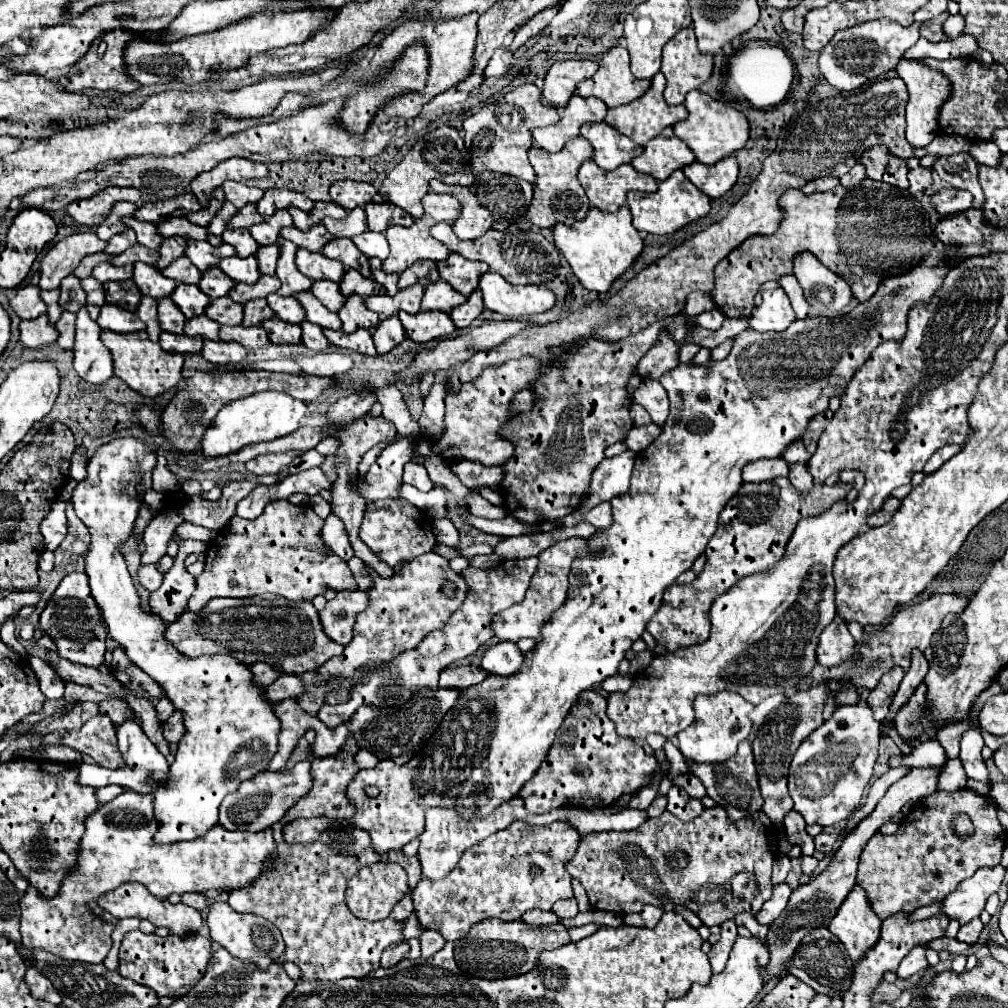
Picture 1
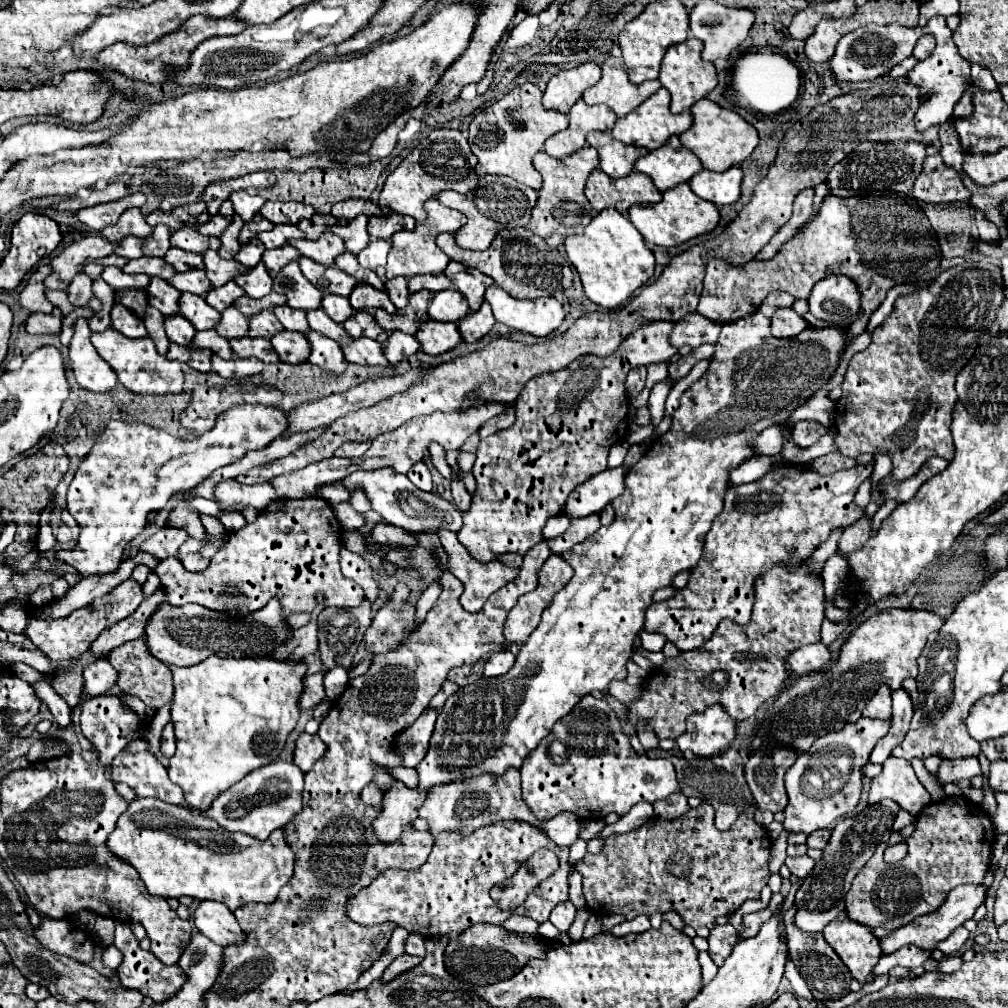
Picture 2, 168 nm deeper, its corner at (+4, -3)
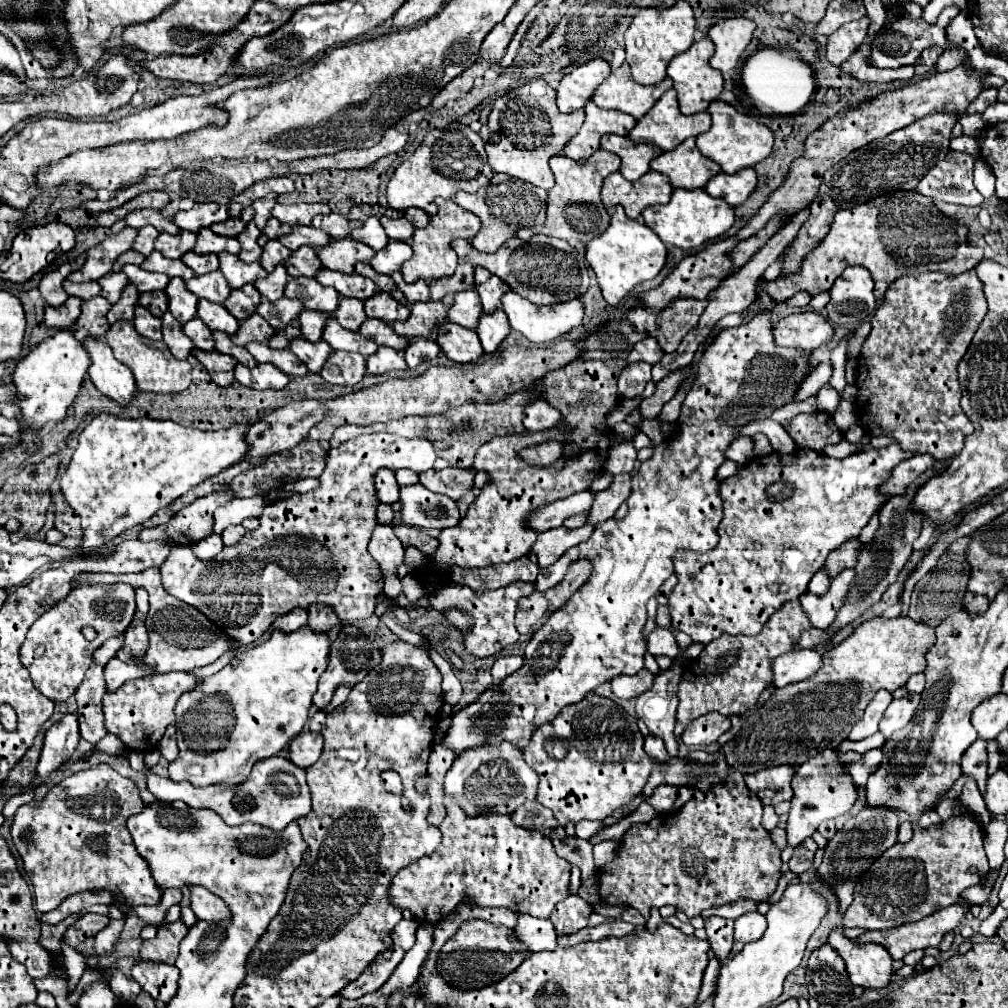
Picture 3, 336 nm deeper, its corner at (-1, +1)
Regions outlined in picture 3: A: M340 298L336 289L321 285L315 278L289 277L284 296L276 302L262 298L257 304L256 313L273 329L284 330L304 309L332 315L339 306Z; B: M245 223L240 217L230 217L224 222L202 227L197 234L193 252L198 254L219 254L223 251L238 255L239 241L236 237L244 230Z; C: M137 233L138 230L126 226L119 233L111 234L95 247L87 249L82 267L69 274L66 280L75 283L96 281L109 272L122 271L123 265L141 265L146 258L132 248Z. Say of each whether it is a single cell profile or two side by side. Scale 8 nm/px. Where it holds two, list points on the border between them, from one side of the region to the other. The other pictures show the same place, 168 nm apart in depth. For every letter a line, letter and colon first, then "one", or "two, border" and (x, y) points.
A: two, border (284, 296), (297, 298), (304, 308)
B: two, border (208, 228), (218, 234), (235, 238)
C: two, border (132, 248), (126, 250), (111, 265), (112, 271)

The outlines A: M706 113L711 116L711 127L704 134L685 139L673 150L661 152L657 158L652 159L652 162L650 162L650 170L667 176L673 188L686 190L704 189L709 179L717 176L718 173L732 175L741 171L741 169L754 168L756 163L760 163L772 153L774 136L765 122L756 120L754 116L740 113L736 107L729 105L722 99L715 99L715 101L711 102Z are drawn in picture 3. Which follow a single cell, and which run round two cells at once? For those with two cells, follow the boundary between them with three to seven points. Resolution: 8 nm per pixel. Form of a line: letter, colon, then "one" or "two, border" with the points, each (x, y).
A: two, border (694, 137), (698, 150), (710, 158), (721, 171)

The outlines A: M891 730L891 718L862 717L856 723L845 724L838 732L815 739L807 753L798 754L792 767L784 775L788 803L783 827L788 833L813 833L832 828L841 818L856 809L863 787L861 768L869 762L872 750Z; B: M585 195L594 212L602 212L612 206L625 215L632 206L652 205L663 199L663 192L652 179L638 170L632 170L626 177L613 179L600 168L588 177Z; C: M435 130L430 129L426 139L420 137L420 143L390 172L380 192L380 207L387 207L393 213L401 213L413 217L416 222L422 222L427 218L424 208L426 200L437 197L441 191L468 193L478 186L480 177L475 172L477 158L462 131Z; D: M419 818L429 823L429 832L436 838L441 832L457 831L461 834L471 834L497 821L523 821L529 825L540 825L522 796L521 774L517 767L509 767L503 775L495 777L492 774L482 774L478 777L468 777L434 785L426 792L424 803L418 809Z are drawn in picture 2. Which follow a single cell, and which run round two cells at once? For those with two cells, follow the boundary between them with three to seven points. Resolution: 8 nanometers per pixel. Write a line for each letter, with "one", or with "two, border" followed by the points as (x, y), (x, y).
A: one
B: one
C: one
D: one

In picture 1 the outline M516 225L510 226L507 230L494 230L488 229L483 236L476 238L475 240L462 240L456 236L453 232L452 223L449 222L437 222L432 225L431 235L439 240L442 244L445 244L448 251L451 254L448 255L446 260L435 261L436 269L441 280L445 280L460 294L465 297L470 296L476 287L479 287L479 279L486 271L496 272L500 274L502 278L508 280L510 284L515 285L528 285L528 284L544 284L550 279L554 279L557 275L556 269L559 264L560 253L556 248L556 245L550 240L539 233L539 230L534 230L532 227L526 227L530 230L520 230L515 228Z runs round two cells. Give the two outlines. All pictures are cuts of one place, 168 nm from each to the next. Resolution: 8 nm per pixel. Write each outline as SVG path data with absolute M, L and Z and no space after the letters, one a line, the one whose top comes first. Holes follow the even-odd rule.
M437 222L432 225L431 235L445 244L451 253L460 254L467 260L485 262L489 271L500 274L502 278L508 280L510 284L528 285L544 284L557 275L556 269L559 264L560 253L556 245L534 230L532 227L526 227L530 230L520 230L515 228L516 225L510 226L507 230L488 229L483 236L475 240L462 240L453 232L452 223Z
M451 253L446 260L435 261L436 269L441 280L445 280L460 294L470 296L482 274L489 271L485 262L467 260L460 254Z

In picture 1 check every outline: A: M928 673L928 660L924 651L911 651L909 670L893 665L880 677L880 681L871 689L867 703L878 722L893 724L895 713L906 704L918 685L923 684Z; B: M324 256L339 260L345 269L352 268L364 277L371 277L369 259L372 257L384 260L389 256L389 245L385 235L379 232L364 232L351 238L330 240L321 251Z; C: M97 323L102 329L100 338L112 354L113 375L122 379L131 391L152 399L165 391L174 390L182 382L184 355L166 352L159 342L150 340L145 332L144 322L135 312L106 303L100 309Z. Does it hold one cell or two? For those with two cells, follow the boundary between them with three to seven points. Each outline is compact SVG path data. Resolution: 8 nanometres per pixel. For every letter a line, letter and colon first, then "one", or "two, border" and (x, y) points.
A: two, border (906, 671), (892, 696), (890, 710), (885, 716), (884, 721)
B: two, border (352, 239), (351, 241), (356, 248), (368, 259)
C: two, border (102, 329), (111, 329), (123, 333), (138, 330), (144, 331)

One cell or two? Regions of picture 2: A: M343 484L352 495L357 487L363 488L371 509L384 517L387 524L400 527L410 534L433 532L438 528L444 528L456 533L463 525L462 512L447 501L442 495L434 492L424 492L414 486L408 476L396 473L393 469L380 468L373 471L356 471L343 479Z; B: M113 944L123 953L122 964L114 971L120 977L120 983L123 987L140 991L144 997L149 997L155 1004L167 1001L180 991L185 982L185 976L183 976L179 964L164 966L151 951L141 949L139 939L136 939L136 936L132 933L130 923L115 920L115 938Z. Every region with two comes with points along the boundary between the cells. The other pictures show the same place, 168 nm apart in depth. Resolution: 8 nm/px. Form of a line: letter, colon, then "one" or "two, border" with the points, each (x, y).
A: one
B: one

